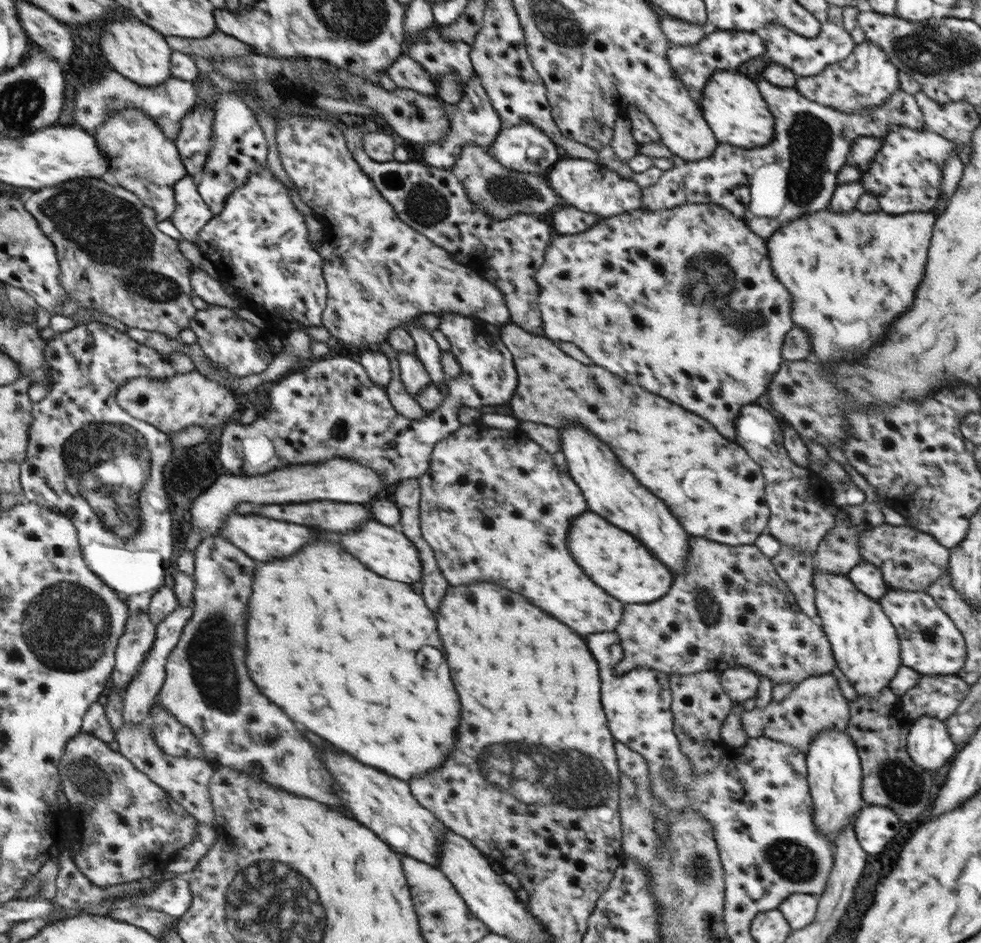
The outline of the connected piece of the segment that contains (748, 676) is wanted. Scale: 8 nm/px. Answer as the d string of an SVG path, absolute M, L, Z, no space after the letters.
M744 667L727 668L721 672L721 685L734 703L757 697L759 681L756 671Z

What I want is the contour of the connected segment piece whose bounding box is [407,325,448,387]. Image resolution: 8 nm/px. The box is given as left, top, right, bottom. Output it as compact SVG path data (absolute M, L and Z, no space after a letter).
M410 325L407 331L415 340L415 354L423 362L431 382L436 387L441 386L443 381L448 381L441 363L442 348L434 340L432 333L422 329L420 325Z

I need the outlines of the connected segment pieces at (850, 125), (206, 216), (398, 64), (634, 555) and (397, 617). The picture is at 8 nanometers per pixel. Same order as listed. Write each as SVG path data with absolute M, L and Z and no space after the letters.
M762 77L758 80L761 92L769 107L774 109L776 132L772 143L765 147L740 148L719 143L717 150L708 159L684 161L670 170L663 171L656 184L642 189L641 208L650 211L665 211L681 204L718 204L730 210L734 216L746 221L758 236L767 241L781 226L804 215L826 209L837 190L836 174L846 164L853 142L861 136L884 140L889 131L898 125L908 128L925 128L925 116L915 95L897 92L881 106L869 106L866 111L846 114L830 106L810 100L795 87L782 88L770 84Z
M189 174L177 184L177 201L177 212L171 219L186 240L196 243L205 226L216 217L202 196L198 177Z
M408 55L397 58L380 76L387 75L396 84L397 88L409 88L420 94L436 95L436 82L430 73L422 68L422 64Z
M587 510L573 520L573 526L570 527L570 552L574 552L574 560L586 568L586 574L594 576L596 584L602 584L610 596L618 596L618 600L624 604L654 602L662 599L670 590L672 576L668 568L658 558L654 558L646 546L638 546L634 536L612 526L598 513Z
M318 540L306 546L298 556L290 560L276 560L276 562L260 562L262 566L258 568L256 576L256 586L254 586L254 600L250 602L252 610L252 620L250 620L250 674L256 676L256 684L266 690L266 696L270 696L278 706L286 708L286 712L306 724L312 732L320 734L322 738L330 740L332 744L340 746L342 750L350 752L354 758L358 758L365 765L377 768L379 771L394 778L407 781L417 776L424 776L440 765L449 757L453 751L454 740L458 736L458 726L460 726L460 700L454 690L452 678L450 678L450 668L448 666L438 666L436 672L422 672L418 666L412 672L406 672L404 658L414 658L414 654L422 646L434 646L444 652L440 636L436 632L436 620L432 610L424 604L422 596L412 590L410 584L386 580L374 572L370 572L364 564L360 564L350 552L346 552L340 544Z

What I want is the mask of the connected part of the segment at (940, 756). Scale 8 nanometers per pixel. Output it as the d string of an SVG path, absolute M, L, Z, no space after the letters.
M921 716L909 728L907 751L918 766L933 773L946 764L956 746L944 721L936 716Z

